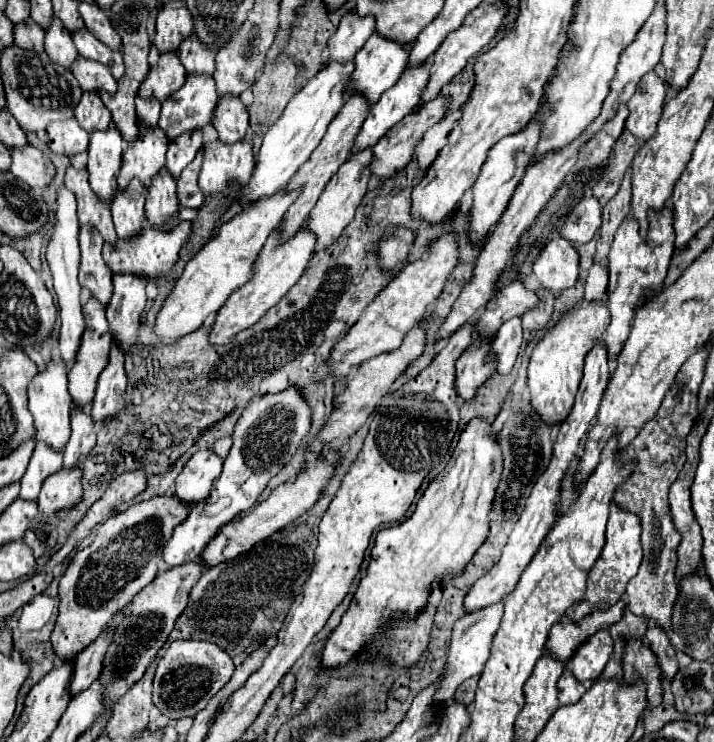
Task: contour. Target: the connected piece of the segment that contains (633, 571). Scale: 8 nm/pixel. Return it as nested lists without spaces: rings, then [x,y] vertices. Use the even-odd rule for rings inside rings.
[[[613,501],[613,509],[607,523],[607,533],[605,533],[607,537],[605,549],[601,557],[597,559],[597,565],[593,565],[593,569],[589,571],[589,581],[587,581],[583,603],[591,605],[591,609],[593,609],[593,603],[595,603],[595,609],[607,609],[623,597],[629,579],[637,575],[637,569],[641,565],[643,549],[641,549],[639,535],[641,535],[641,521],[637,521],[633,513],[621,513],[621,509],[617,509],[617,503]]]

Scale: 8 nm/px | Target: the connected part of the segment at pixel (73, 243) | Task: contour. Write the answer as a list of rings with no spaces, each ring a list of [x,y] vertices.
[[[59,187],[57,191],[57,209],[55,209],[55,225],[51,233],[51,241],[47,245],[45,255],[49,269],[53,273],[53,287],[57,293],[57,305],[59,305],[59,317],[61,317],[61,333],[59,333],[59,345],[61,345],[61,359],[67,365],[75,363],[77,347],[81,343],[81,333],[85,329],[85,317],[81,311],[81,285],[77,281],[79,273],[79,221],[77,221],[77,203],[69,189]]]

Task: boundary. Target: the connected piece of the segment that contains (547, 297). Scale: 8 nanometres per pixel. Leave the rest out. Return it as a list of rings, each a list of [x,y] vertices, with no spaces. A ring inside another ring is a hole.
[[[537,289],[537,293],[541,293],[541,301],[537,303],[537,309],[529,309],[529,313],[521,315],[523,321],[523,329],[525,331],[539,331],[547,325],[547,321],[551,319],[551,311],[553,311],[553,301],[555,301],[555,293],[551,289]]]

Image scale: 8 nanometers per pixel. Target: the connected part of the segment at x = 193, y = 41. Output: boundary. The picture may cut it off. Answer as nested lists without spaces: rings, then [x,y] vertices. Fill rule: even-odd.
[[[189,37],[189,41],[181,43],[179,49],[181,63],[185,65],[187,73],[207,73],[213,75],[215,71],[215,53],[213,49],[205,49],[197,37]]]

